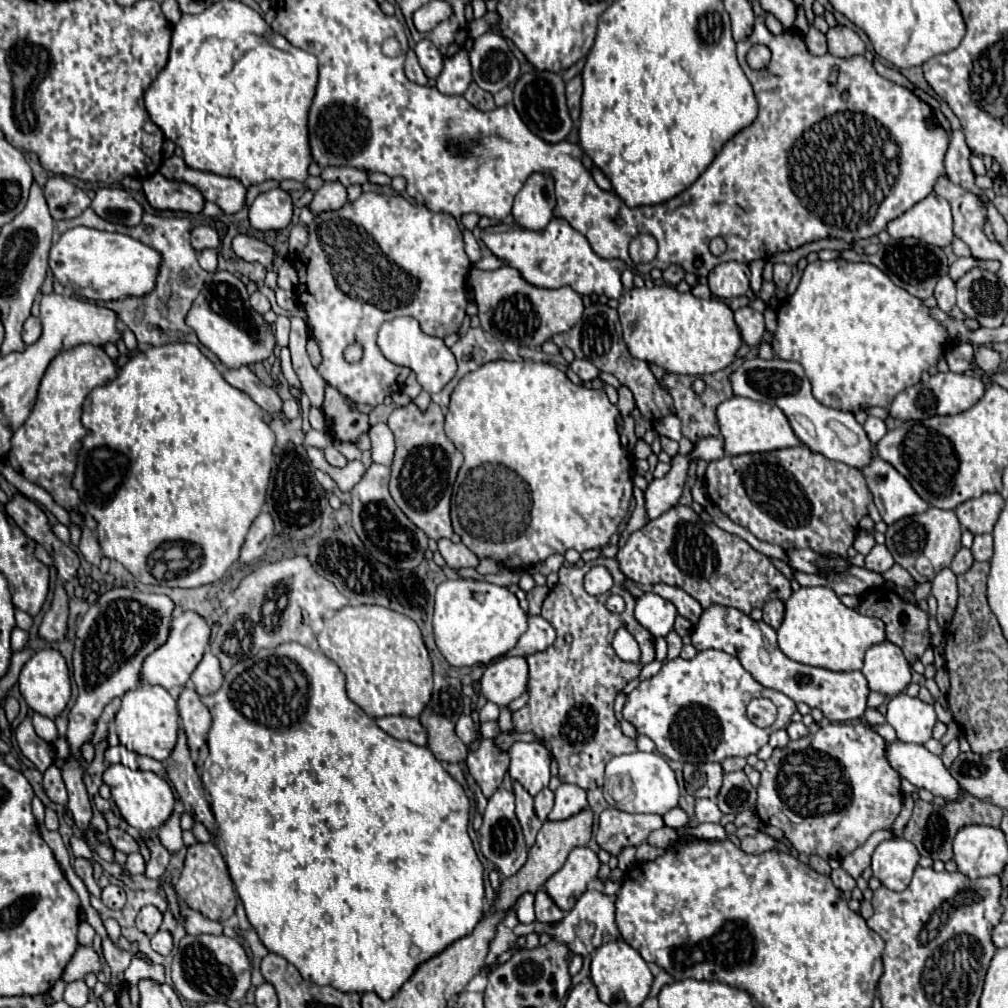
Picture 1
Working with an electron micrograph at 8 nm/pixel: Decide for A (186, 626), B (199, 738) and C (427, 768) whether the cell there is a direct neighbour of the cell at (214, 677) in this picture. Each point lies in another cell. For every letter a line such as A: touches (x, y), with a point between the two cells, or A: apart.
A: touches (197, 664)
B: touches (195, 687)
C: touches (218, 689)

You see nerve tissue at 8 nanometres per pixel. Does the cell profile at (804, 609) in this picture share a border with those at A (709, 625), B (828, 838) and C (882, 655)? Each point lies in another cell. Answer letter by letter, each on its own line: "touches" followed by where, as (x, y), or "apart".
A: touches (808, 664)
B: apart
C: touches (868, 649)

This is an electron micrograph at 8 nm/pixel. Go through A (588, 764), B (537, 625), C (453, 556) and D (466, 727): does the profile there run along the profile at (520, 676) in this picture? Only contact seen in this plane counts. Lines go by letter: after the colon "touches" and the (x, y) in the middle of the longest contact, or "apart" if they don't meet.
A: touches (528, 674)
B: touches (516, 655)
C: apart
D: apart

